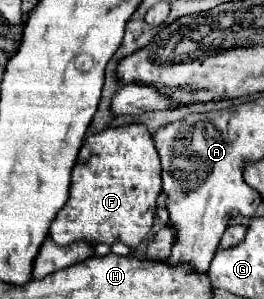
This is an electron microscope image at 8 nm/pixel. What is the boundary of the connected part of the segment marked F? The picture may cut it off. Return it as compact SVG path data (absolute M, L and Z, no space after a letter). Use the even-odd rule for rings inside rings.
M124 124L88 136L72 170L68 204L62 206L50 224L52 240L58 246L68 246L76 240L112 244L112 236L118 236L122 244L138 248L152 230L156 198L162 192L160 172L154 140L144 124Z

